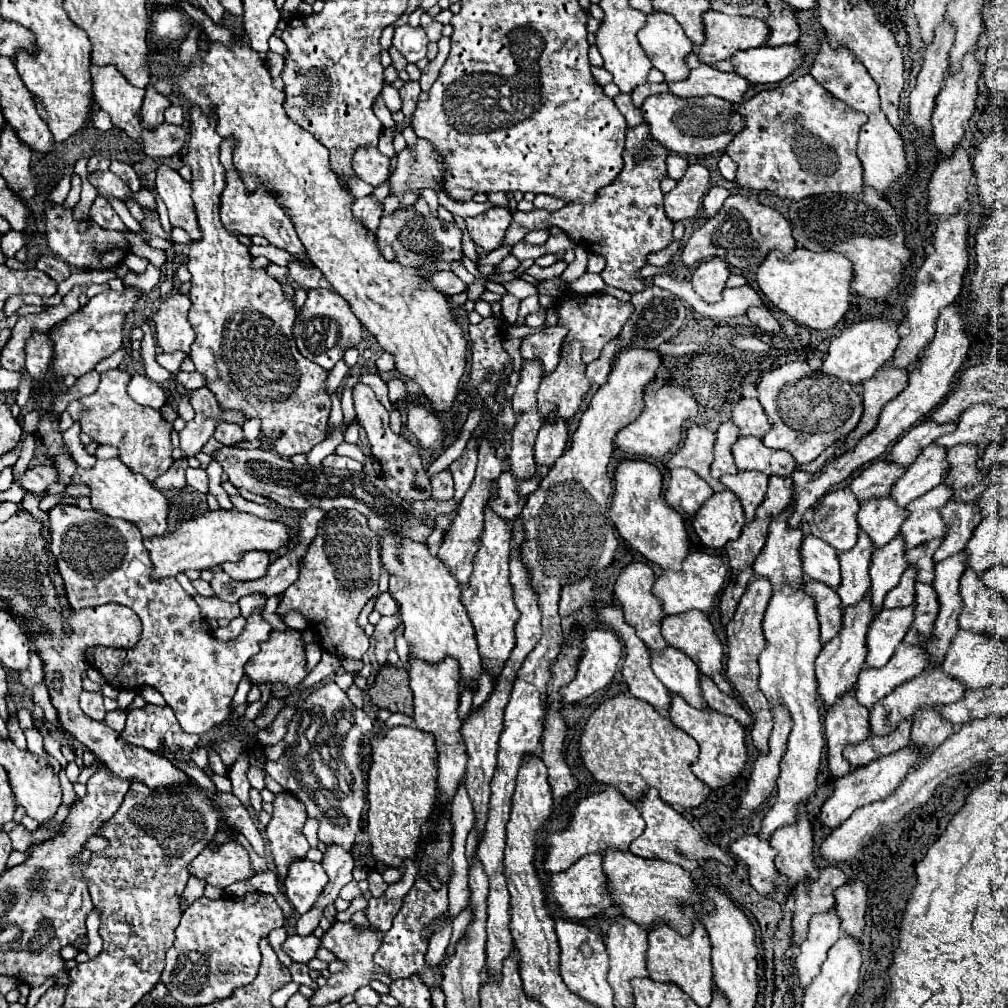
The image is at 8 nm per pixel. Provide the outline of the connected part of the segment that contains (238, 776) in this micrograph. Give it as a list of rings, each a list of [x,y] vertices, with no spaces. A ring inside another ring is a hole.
[[[242,754],[236,761],[229,774],[229,779],[232,784],[232,793],[245,807],[248,807],[251,805],[249,796],[251,785],[247,778],[247,770],[250,767],[249,756],[248,754]]]

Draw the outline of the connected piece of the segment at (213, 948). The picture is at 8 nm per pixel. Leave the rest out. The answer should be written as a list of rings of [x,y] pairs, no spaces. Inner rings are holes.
[[[248,892],[242,898],[224,896],[220,900],[210,900],[202,896],[182,914],[180,926],[176,928],[176,944],[166,952],[166,968],[160,980],[166,984],[168,992],[184,1006],[206,1006],[218,1000],[218,964],[220,964],[220,998],[228,998],[238,986],[250,984],[256,978],[262,960],[258,942],[262,934],[268,934],[276,926],[284,926],[284,914],[272,894]]]

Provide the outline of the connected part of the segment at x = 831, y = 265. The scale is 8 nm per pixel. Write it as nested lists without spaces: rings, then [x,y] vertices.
[[[796,248],[794,254],[770,252],[770,256],[758,266],[758,286],[766,298],[794,322],[814,328],[834,328],[850,308],[854,270],[852,262],[844,254],[836,252],[810,252]]]

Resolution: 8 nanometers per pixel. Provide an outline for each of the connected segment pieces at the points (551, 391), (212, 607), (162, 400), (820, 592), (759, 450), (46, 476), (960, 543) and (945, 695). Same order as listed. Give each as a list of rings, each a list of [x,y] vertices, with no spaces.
[[[582,342],[564,344],[556,370],[546,374],[546,378],[542,380],[542,384],[538,388],[538,408],[544,418],[570,420],[574,416],[574,412],[580,408],[584,394],[590,390],[590,382],[584,372],[586,372],[586,364],[582,362]]]
[[[194,596],[194,600],[198,602],[204,618],[216,618],[216,620],[226,618],[226,620],[232,620],[232,618],[240,616],[238,604],[228,604],[228,602],[220,600],[220,598],[202,598],[202,596]]]
[[[134,374],[128,392],[132,394],[132,400],[142,406],[162,408],[166,404],[166,390],[160,384],[146,378],[144,374]]]
[[[808,580],[806,592],[816,598],[816,610],[820,620],[820,642],[826,644],[842,628],[842,602],[838,598],[838,592],[822,582]]]
[[[754,436],[740,438],[732,446],[732,456],[736,460],[738,470],[758,470],[768,476],[790,476],[796,468],[796,460],[786,450],[772,450],[762,444],[762,440]]]
[[[40,464],[40,466],[28,468],[28,470],[24,472],[24,476],[18,478],[18,480],[14,480],[14,482],[20,484],[24,490],[38,494],[38,492],[46,492],[46,488],[48,488],[52,482],[56,482],[56,478],[58,478],[58,472],[54,470],[54,466],[44,466],[44,464]]]
[[[950,500],[946,504],[946,508],[942,508],[942,518],[948,524],[948,534],[946,534],[942,546],[934,554],[936,562],[948,558],[950,554],[964,550],[974,528],[982,522],[982,514],[974,500],[972,502]]]
[[[934,666],[924,670],[922,674],[918,674],[916,678],[900,684],[896,690],[892,690],[886,698],[878,700],[872,710],[870,710],[870,726],[872,726],[872,734],[882,736],[888,734],[890,730],[894,730],[894,726],[898,726],[898,722],[902,720],[910,720],[918,708],[922,706],[934,706],[934,708],[942,708],[950,702],[958,702],[964,696],[966,688],[962,686],[962,682],[956,682],[954,678],[948,678],[946,672],[942,670],[942,666]]]

